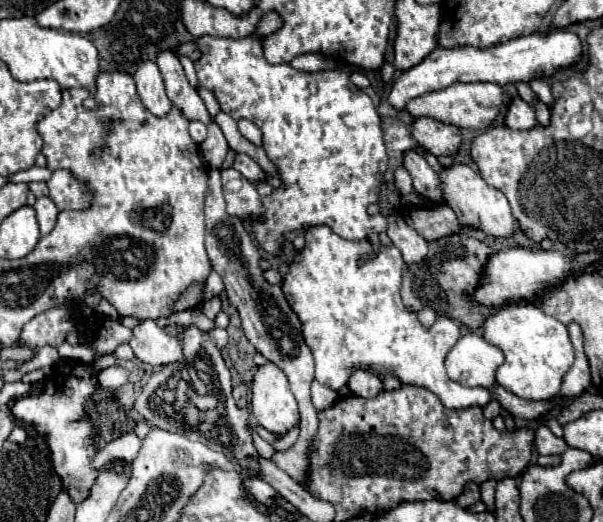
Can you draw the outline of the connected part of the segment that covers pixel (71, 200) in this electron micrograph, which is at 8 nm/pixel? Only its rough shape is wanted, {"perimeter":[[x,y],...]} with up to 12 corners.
{"perimeter":[[67,171],[47,181],[49,199],[59,211],[89,207],[85,195]]}

